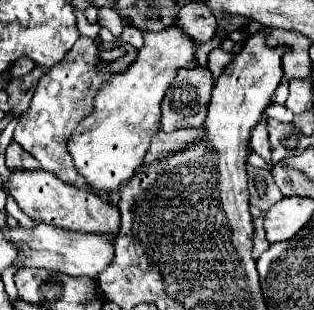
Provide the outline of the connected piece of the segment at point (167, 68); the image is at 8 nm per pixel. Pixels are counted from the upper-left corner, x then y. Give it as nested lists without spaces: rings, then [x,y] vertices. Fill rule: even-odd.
[[[181,27],[159,33],[147,31],[143,37],[145,45],[137,53],[137,59],[127,71],[117,73],[101,87],[95,97],[95,111],[79,123],[67,143],[77,171],[81,171],[89,185],[101,191],[117,191],[123,181],[133,177],[135,169],[143,163],[151,137],[159,131],[161,101],[167,87],[179,69],[197,65],[195,53],[199,43]]]

